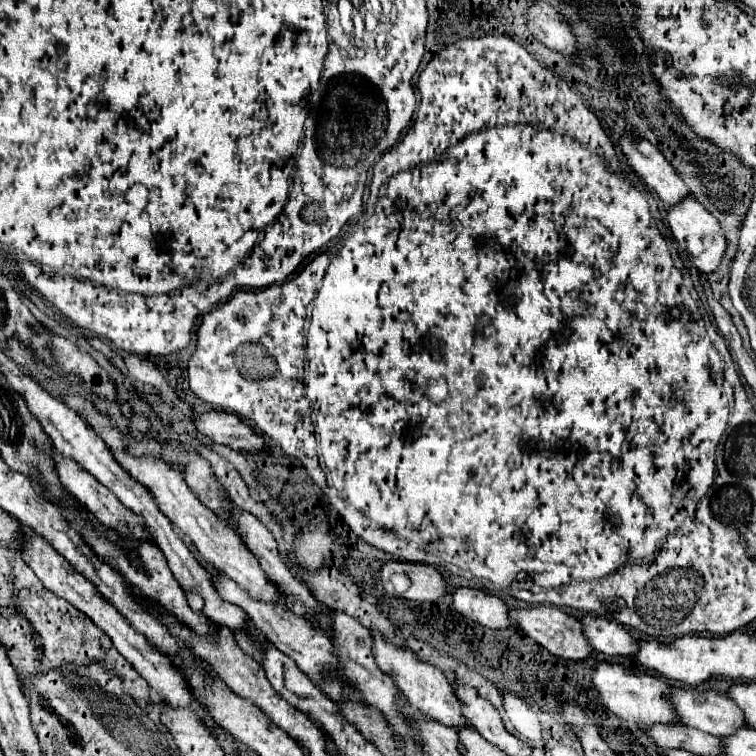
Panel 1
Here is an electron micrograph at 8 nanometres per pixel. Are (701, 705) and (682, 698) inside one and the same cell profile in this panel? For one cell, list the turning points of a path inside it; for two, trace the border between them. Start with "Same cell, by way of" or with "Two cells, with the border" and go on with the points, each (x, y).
Same cell, by way of (698, 708)

